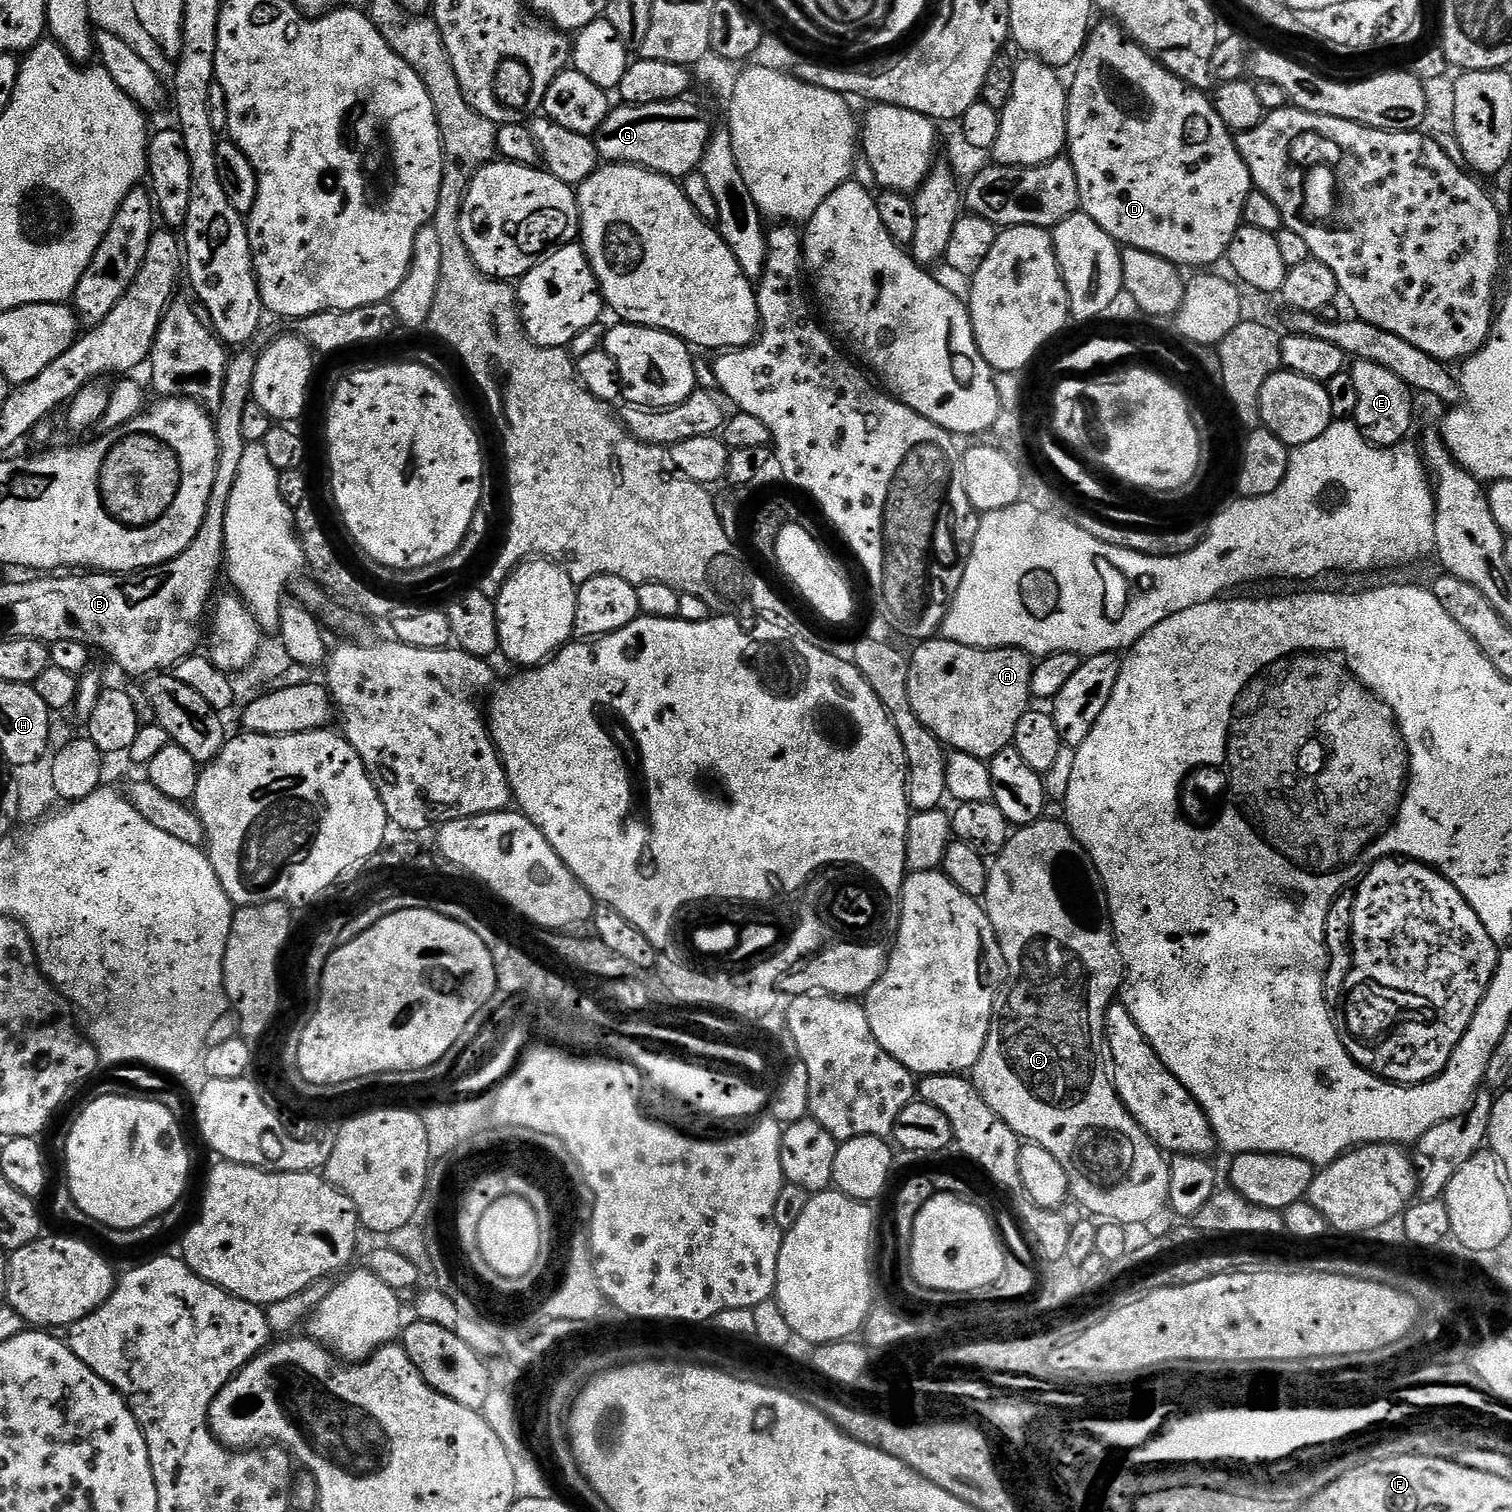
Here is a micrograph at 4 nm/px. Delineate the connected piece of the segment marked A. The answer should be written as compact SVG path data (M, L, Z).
M943 638L921 640L913 648L916 649L910 652L908 662L908 689L910 706L914 706L914 714L918 714L922 726L951 751L974 754L979 760L991 761L1009 747L1014 730L1018 730L1018 718L1029 712L1033 703L1030 690L1033 657L1017 648L975 648Z

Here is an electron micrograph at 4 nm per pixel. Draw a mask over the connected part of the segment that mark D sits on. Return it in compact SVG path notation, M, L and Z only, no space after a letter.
M1104 22L1108 24L1097 23L1095 27L1089 31L1088 40L1084 44L1084 49L1080 51L1080 59L1076 61L1074 65L1074 71L1076 73L1072 76L1072 84L1070 80L1070 87L1068 88L1068 146L1066 149L1067 159L1072 161L1074 166L1074 174L1078 174L1078 194L1080 195L1080 208L1090 218L1094 218L1094 222L1098 222L1098 226L1102 226L1102 230L1106 230L1106 234L1110 234L1110 238L1114 238L1116 243L1123 246L1124 248L1137 248L1138 250L1149 252L1152 255L1157 255L1158 258L1169 260L1170 263L1177 266L1183 266L1185 268L1196 268L1192 270L1204 270L1207 264L1216 264L1225 259L1228 254L1228 247L1230 242L1234 238L1234 234L1238 229L1242 227L1242 221L1244 219L1244 207L1246 206L1246 198L1254 191L1254 185L1252 182L1252 175L1250 170L1246 166L1246 162L1242 158L1242 154L1238 154L1236 149L1236 141L1233 133L1228 131L1227 126L1222 122L1222 118L1218 118L1216 113L1215 103L1205 93L1201 92L1199 88L1191 88L1185 80L1179 80L1173 72L1163 68L1156 59L1149 54L1143 46L1134 43L1129 40L1124 34L1124 29L1115 22Z

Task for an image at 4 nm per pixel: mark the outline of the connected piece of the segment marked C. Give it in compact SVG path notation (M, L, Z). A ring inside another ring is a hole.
M1041 818L1033 824L1017 827L1009 835L1006 846L1000 855L991 861L988 869L988 881L982 897L984 912L990 918L990 926L994 926L994 934L1002 946L1002 954L1006 958L1009 969L1014 973L1016 992L1020 996L1003 997L997 1007L992 1021L992 1029L986 1038L986 1046L978 1058L978 1062L970 1069L970 1079L976 1085L978 1094L998 1114L1000 1121L1011 1130L1021 1141L1038 1146L1046 1146L1062 1167L1066 1169L1066 1178L1070 1178L1071 1199L1077 1200L1093 1217L1101 1216L1101 1221L1132 1226L1132 1224L1147 1225L1154 1214L1165 1211L1170 1190L1169 1161L1160 1147L1144 1133L1142 1126L1126 1110L1122 1098L1116 1093L1116 1085L1112 1083L1109 1065L1106 1063L1106 1033L1104 1030L1104 1014L1117 999L1124 983L1124 959L1116 945L1116 935L1112 933L1112 916L1108 913L1108 899L1102 878L1094 866L1094 862L1086 854L1086 850L1074 838L1068 825L1058 821Z

